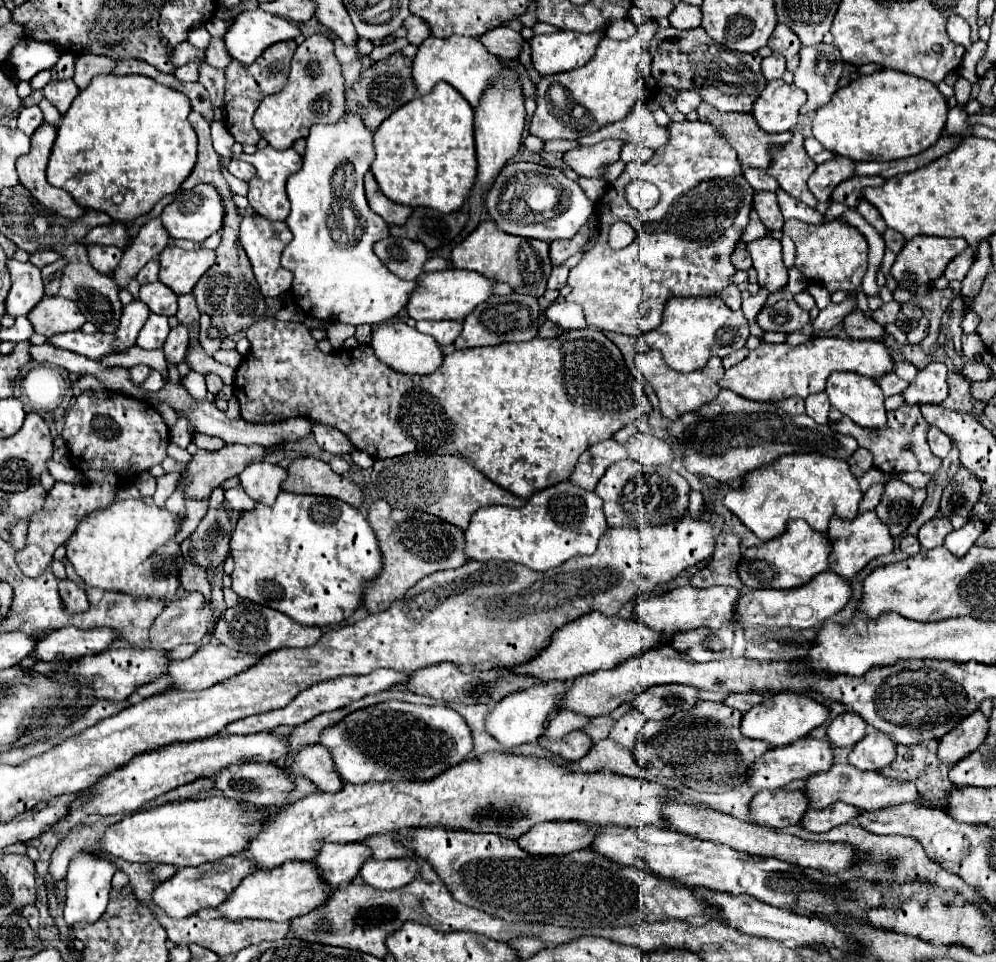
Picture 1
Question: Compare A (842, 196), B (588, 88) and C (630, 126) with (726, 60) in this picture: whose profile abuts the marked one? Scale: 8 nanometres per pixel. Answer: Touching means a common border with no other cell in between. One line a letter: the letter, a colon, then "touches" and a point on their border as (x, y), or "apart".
A: apart
B: touches (650, 42)
C: apart

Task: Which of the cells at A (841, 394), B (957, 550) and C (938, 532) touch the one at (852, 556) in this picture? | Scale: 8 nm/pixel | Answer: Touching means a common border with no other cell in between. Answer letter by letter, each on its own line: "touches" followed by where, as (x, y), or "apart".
A: apart
B: apart
C: apart

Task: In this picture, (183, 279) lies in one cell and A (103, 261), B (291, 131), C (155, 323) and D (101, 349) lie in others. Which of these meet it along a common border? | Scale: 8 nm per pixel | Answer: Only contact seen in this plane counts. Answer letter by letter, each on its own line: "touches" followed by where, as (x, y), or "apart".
A: apart
B: apart
C: apart
D: apart

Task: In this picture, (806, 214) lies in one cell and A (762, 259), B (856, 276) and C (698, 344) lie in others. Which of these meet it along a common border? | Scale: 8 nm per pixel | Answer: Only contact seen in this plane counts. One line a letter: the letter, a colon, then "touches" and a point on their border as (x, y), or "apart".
A: apart
B: touches (805, 221)
C: apart

